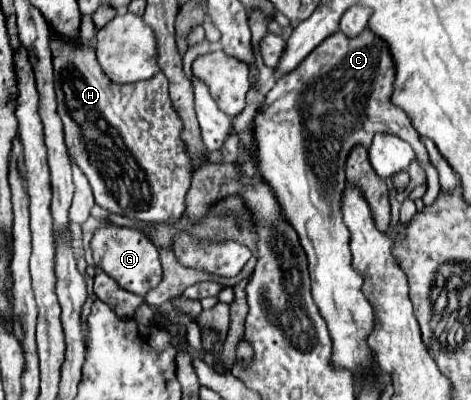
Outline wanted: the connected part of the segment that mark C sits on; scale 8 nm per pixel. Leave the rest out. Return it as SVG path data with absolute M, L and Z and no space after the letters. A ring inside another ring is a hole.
M365 30L357 38L347 38L343 32L335 32L327 40L323 40L295 70L291 70L287 76L277 80L273 90L267 94L263 110L253 120L259 172L275 190L275 196L283 208L283 214L285 214L287 222L297 230L299 242L309 258L311 292L313 292L313 300L315 300L321 316L325 318L325 322L329 326L329 334L333 340L333 364L339 368L349 368L355 376L355 382L363 368L373 368L371 350L365 342L365 338L373 330L373 308L359 290L363 280L351 266L349 230L343 224L343 214L341 214L341 198L343 198L343 190L347 184L345 182L345 160L347 160L351 148L355 148L355 146L361 144L361 146L369 148L371 140L377 132L395 134L401 140L411 144L411 148L415 150L417 162L421 164L421 168L427 174L427 192L423 196L423 202L425 204L435 202L439 188L441 188L437 168L429 162L429 152L423 146L417 130L411 126L407 114L401 108L397 108L395 104L391 104L393 80L395 80L393 60L387 50L387 44L381 38L373 36L369 30ZM331 86L337 86L337 88L333 88L333 96L335 96L335 90L341 92L341 96L345 96L345 106L341 112L337 110L337 114L331 114L331 110L329 110L329 114L325 112L325 120L315 122L313 104L321 104L321 100L325 102Z

